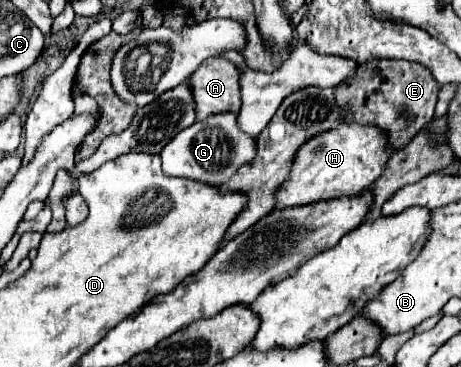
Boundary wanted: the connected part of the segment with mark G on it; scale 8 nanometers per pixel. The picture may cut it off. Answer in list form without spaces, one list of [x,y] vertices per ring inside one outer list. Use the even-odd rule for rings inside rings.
[[[234,113],[212,115],[206,121],[194,123],[186,131],[180,131],[162,149],[160,157],[166,175],[188,177],[210,185],[224,185],[242,163],[250,163],[250,159],[254,159],[254,137],[238,131]]]

